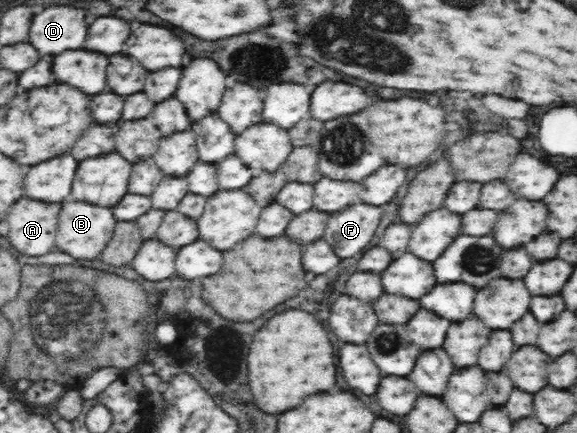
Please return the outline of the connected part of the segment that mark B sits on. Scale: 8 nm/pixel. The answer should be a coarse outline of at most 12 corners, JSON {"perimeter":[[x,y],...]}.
{"perimeter":[[65,202],[57,248],[93,260],[113,236],[111,208]]}

